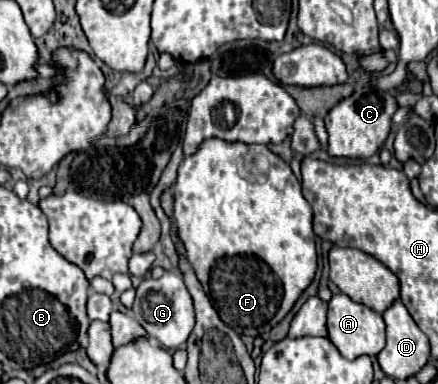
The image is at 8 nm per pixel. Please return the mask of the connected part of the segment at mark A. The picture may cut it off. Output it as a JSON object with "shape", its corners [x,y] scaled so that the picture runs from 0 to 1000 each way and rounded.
{"shape":[[[785,763],[758,768],[758,779],[749,784],[749,883],[767,898],[776,924],[785,924],[790,935],[813,935],[822,924],[854,930],[877,909],[877,893],[881,893],[877,872],[881,862],[877,862],[877,836],[868,815],[849,810],[826,789],[804,784]]]}

